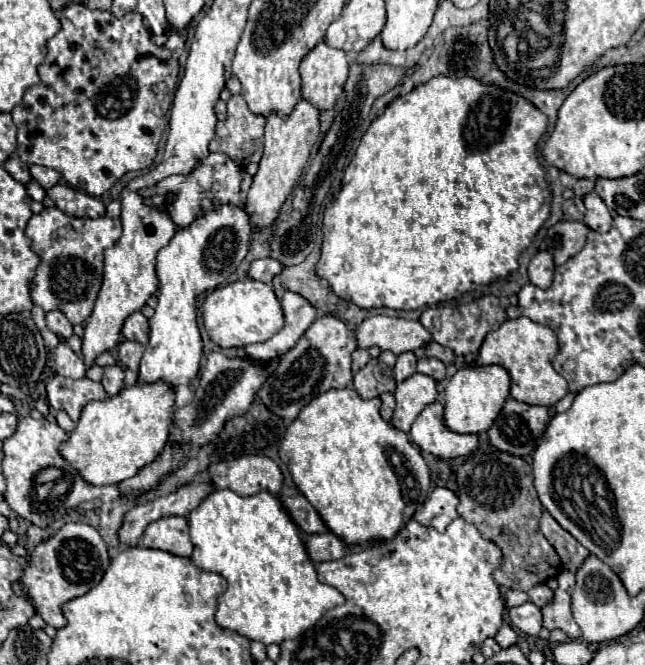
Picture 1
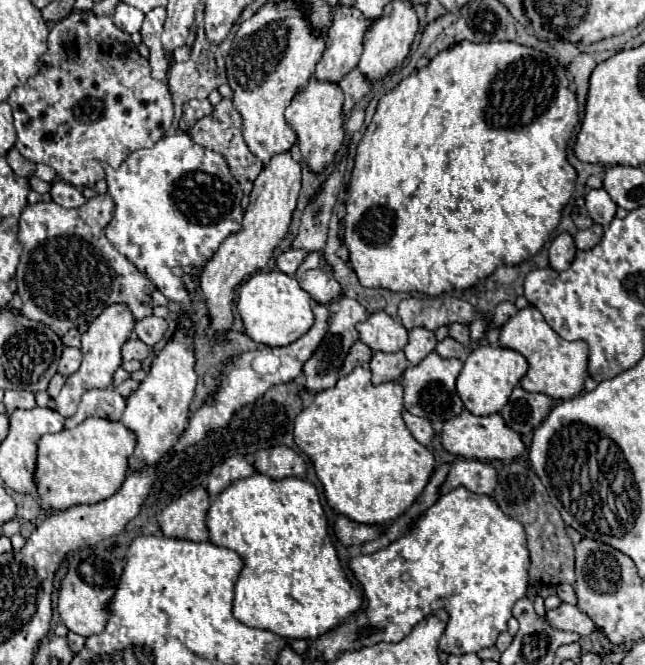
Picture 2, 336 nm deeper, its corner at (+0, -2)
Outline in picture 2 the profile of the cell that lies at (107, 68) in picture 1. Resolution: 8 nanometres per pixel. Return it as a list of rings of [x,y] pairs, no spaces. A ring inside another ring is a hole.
[[[73,11],[53,25],[47,51],[39,59],[39,73],[25,85],[15,87],[7,101],[13,109],[19,153],[33,163],[53,167],[63,181],[75,187],[95,187],[97,181],[105,179],[103,163],[119,167],[133,151],[153,147],[173,121],[169,85],[151,77],[151,65],[139,55],[131,35],[115,27],[111,17],[97,17],[93,11]]]

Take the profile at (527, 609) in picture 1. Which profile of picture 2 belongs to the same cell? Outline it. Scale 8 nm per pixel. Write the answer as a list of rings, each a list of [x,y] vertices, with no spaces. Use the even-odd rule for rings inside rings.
[[[561,603],[557,609],[547,611],[547,623],[551,623],[551,627],[559,629],[559,631],[575,631],[579,635],[591,635],[597,627],[595,623],[581,613],[575,605],[567,605]]]

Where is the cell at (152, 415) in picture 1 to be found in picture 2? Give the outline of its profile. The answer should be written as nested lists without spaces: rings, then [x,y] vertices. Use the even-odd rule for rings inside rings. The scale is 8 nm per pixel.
[[[87,417],[75,429],[63,429],[55,435],[43,435],[37,443],[37,495],[47,509],[67,509],[79,503],[99,503],[103,499],[109,499],[127,477],[131,451],[135,451],[135,435],[131,435],[131,431],[127,431],[121,421],[111,421],[103,417]]]

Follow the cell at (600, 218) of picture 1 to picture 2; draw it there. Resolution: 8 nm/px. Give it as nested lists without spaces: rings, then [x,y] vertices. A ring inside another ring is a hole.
[[[591,189],[585,195],[585,203],[587,203],[587,211],[589,211],[591,219],[595,223],[599,223],[603,229],[607,229],[615,217],[615,211],[617,211],[617,205],[611,201],[607,191],[605,189]]]

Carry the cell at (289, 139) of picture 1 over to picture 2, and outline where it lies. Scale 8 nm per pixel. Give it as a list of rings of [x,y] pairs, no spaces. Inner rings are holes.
[[[291,151],[273,155],[271,161],[263,167],[263,171],[259,173],[259,177],[253,183],[251,201],[243,213],[241,231],[229,235],[221,243],[217,253],[207,261],[201,277],[199,277],[199,287],[209,305],[209,315],[211,315],[209,333],[213,339],[217,339],[233,323],[231,303],[233,303],[235,287],[239,283],[243,283],[255,271],[263,269],[269,263],[273,249],[285,237],[289,223],[291,223],[291,215],[295,211],[299,189],[301,189],[301,163],[291,157]]]

